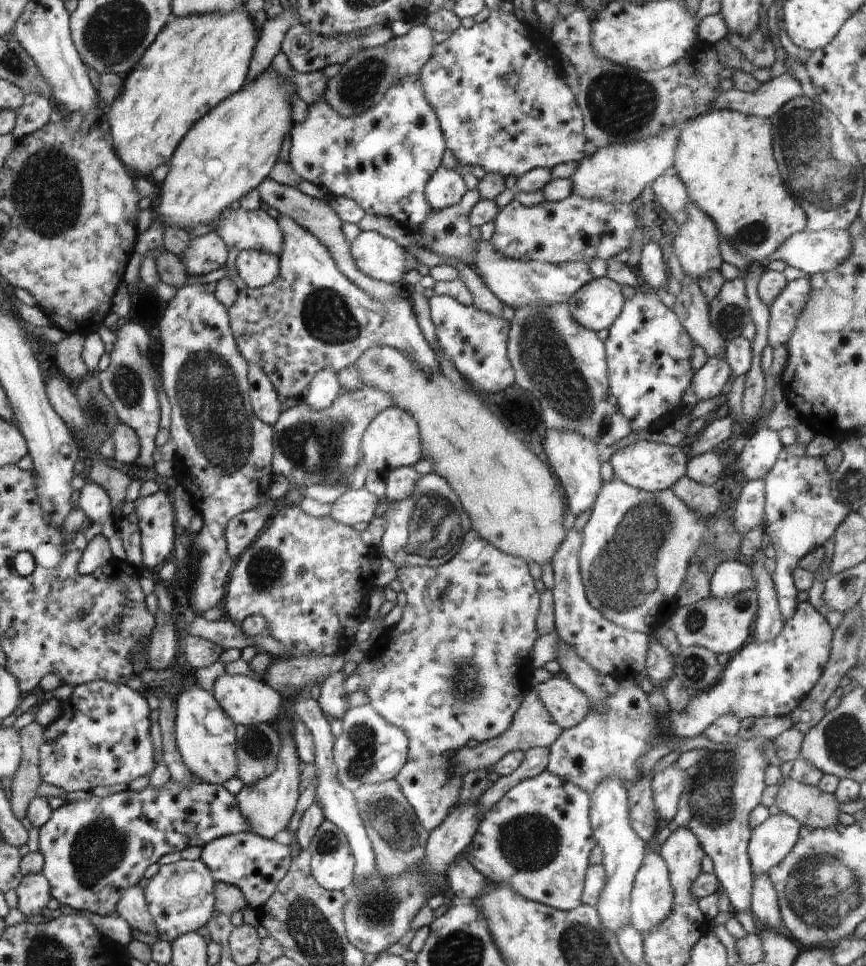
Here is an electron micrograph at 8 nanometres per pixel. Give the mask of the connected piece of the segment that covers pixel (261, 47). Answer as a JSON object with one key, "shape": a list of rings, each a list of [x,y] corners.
{"shape":[[[296,8],[284,9],[280,16],[276,16],[274,20],[266,20],[263,23],[244,86],[248,86],[248,82],[254,82],[264,70],[270,68],[272,59],[278,52],[281,52],[281,44],[286,33],[292,25],[298,25],[299,23],[300,16],[298,16]]]}

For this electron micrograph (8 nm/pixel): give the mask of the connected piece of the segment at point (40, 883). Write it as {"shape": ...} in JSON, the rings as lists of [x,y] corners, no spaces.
{"shape":[[[28,874],[21,878],[16,888],[18,910],[26,916],[39,914],[51,899],[51,886],[41,874]]]}

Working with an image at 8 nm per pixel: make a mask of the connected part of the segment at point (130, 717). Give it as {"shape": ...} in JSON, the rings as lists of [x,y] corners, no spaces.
{"shape":[[[104,680],[90,682],[73,688],[68,700],[60,702],[60,715],[45,728],[45,740],[39,749],[39,774],[41,783],[62,788],[67,793],[88,792],[98,786],[129,785],[137,778],[151,776],[158,763],[154,760],[149,709],[142,692],[136,692],[123,683]]]}

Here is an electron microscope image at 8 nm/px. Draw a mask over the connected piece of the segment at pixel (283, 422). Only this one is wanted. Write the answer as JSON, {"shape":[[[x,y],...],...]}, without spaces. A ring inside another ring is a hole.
{"shape":[[[364,387],[350,392],[343,390],[332,402],[329,408],[320,411],[312,409],[304,400],[296,400],[284,408],[280,419],[274,424],[274,443],[272,469],[275,475],[281,475],[288,480],[291,487],[298,486],[302,492],[314,485],[335,485],[345,483],[350,486],[354,468],[358,466],[361,458],[360,445],[364,431],[368,428],[373,418],[386,408],[394,407],[392,396],[376,390]]]}

